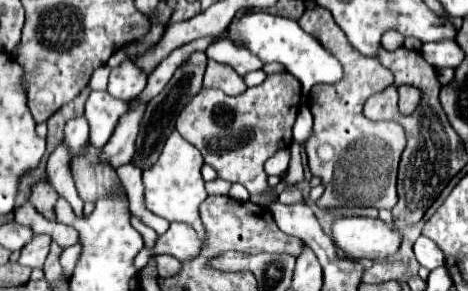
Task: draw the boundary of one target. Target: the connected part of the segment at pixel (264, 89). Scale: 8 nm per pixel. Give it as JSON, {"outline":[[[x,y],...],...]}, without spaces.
{"outline":[[[289,72],[267,76],[259,86],[247,88],[239,96],[227,96],[221,90],[201,90],[177,116],[179,134],[191,142],[213,166],[219,178],[243,184],[249,194],[271,192],[263,164],[277,150],[289,148],[291,128],[299,110],[301,84]]]}

